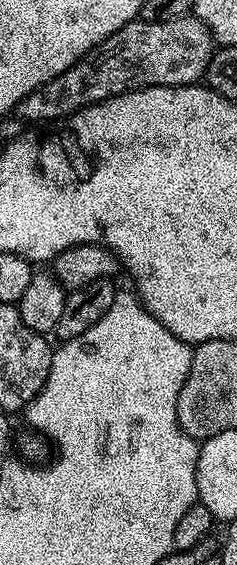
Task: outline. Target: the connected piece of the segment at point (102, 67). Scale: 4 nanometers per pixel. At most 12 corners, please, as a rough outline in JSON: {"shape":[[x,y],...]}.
{"shape":[[195,16],[128,22],[28,94],[56,123],[148,86],[200,83],[212,32]]}

